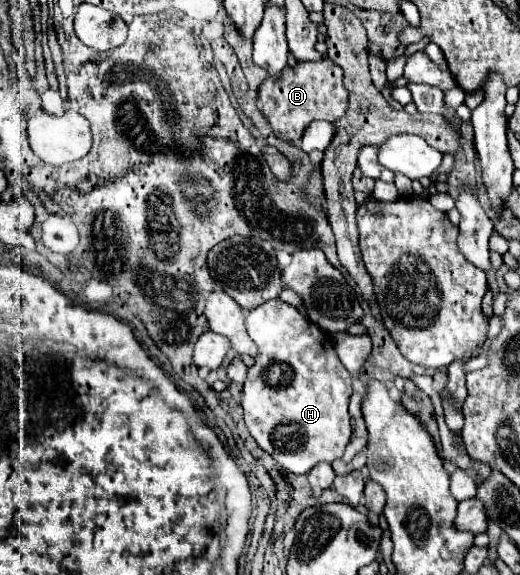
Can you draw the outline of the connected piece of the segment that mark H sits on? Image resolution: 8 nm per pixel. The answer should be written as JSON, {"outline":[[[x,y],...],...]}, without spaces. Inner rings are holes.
{"outline":[[[270,300],[262,306],[246,312],[248,336],[258,346],[258,356],[248,368],[248,376],[242,388],[242,408],[244,422],[252,438],[262,450],[266,450],[282,468],[292,474],[308,474],[318,462],[334,462],[342,458],[344,448],[352,434],[352,422],[348,414],[348,400],[352,394],[352,376],[338,360],[332,340],[314,326],[298,308],[282,302]]]}

